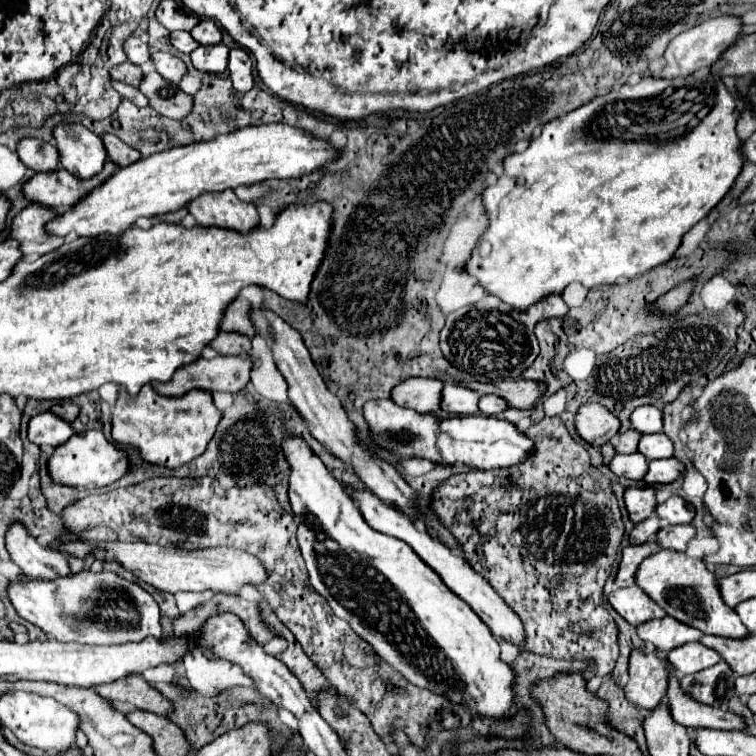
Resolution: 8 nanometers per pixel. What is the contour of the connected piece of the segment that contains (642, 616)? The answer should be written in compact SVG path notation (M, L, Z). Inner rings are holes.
M637 585L633 587L625 587L625 589L615 589L613 593L607 595L607 601L611 603L611 607L629 623L629 625L641 625L645 621L663 617L665 613L661 611L661 607L657 607L647 595L645 591L639 591Z

